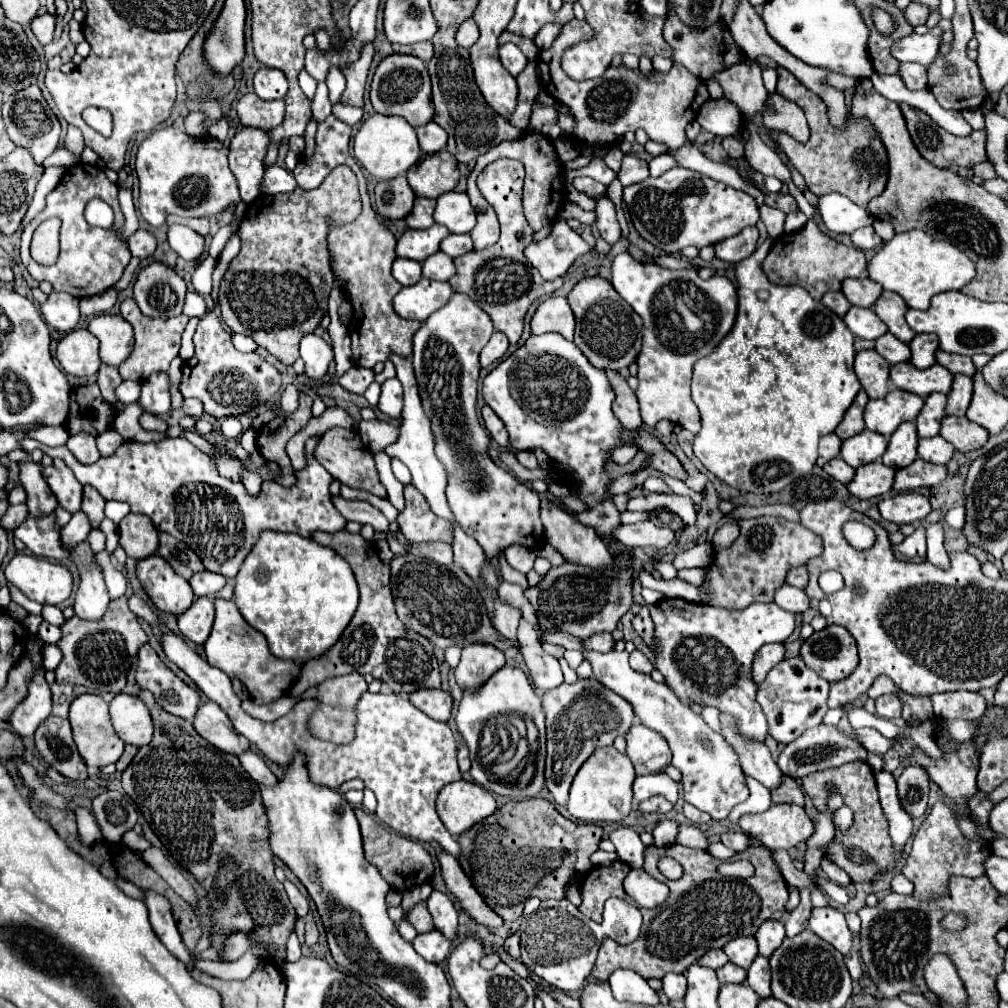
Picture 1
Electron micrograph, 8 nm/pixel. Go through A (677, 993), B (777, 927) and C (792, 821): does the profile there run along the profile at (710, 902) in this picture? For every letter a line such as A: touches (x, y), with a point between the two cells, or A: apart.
A: touches (671, 972)
B: touches (764, 921)
C: touches (766, 847)

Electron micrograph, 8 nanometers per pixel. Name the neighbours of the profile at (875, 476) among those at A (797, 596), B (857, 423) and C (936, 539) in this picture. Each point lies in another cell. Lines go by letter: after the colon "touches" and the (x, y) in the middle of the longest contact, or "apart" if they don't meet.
A: apart
B: apart
C: apart

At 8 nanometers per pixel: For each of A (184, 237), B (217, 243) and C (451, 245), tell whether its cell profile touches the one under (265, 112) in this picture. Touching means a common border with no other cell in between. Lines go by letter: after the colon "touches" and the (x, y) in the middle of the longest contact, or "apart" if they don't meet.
A: apart
B: apart
C: apart

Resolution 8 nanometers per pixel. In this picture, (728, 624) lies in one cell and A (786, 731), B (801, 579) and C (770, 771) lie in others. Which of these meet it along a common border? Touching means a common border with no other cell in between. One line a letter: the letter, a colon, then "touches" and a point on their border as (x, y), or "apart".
A: touches (762, 709)
B: apart
C: touches (738, 732)

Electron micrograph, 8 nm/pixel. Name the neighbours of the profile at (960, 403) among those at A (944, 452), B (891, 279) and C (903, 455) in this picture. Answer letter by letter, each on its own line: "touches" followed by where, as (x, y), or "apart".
A: apart
B: apart
C: apart

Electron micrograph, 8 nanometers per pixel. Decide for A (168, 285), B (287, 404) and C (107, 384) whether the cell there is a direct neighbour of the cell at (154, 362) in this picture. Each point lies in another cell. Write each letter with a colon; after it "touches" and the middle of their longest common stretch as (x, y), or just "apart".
A: touches (151, 317)
B: apart
C: touches (119, 373)

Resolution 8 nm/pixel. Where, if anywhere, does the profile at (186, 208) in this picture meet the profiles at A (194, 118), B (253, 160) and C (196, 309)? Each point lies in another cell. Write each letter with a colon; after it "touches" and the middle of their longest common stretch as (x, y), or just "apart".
A: touches (193, 135)
B: touches (233, 173)
C: apart

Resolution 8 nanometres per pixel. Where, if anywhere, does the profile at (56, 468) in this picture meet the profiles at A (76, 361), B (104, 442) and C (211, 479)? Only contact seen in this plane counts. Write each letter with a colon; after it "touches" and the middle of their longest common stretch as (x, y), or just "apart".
A: apart
B: apart
C: touches (70, 469)

